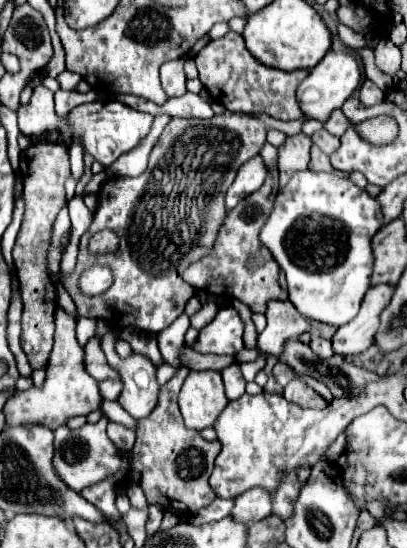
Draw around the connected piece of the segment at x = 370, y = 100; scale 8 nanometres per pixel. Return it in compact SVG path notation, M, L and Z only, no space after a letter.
M366 80L362 84L360 92L358 92L358 98L360 98L360 102L364 106L374 106L374 104L380 104L384 100L384 92L376 84L372 84L370 80Z

